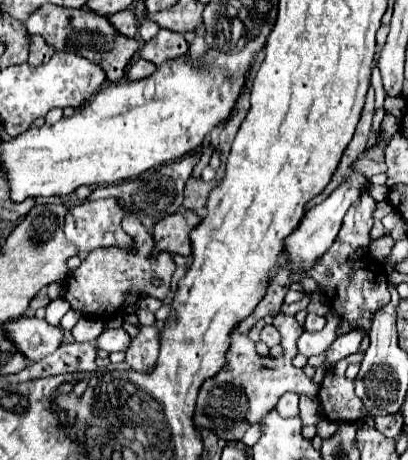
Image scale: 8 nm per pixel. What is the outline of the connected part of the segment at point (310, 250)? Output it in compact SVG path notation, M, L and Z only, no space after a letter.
M353 171L321 205L317 205L305 213L301 225L295 229L293 235L287 237L287 243L285 243L285 249L287 249L285 255L289 257L289 265L291 265L293 273L299 269L311 269L315 265L317 257L321 257L321 253L327 251L329 245L335 241L341 221L343 221L343 215L363 193L369 193L375 201L383 201L387 197L387 187L385 185L375 187L375 185L371 185L371 181L365 175L361 175L359 171Z

